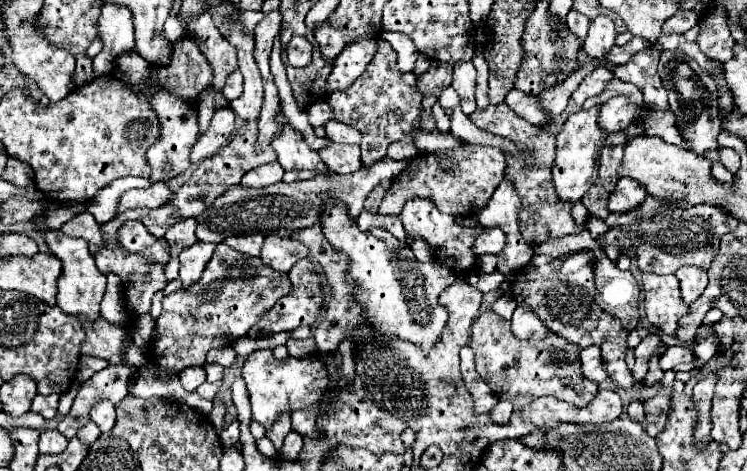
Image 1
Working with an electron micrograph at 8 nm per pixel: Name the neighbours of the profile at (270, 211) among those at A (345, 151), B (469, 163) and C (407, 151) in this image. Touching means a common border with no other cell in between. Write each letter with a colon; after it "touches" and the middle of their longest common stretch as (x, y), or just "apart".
A: touches (347, 173)
B: touches (402, 170)
C: touches (398, 160)

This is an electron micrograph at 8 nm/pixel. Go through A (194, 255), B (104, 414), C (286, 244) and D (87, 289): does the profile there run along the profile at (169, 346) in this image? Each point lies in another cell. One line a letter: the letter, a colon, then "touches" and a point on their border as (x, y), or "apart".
A: touches (202, 272)
B: apart
C: touches (270, 266)
D: apart

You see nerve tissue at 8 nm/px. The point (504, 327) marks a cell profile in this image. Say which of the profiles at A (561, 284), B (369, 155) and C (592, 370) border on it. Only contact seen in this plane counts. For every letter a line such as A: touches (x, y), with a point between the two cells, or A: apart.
A: touches (566, 338)
B: apart
C: touches (582, 370)

